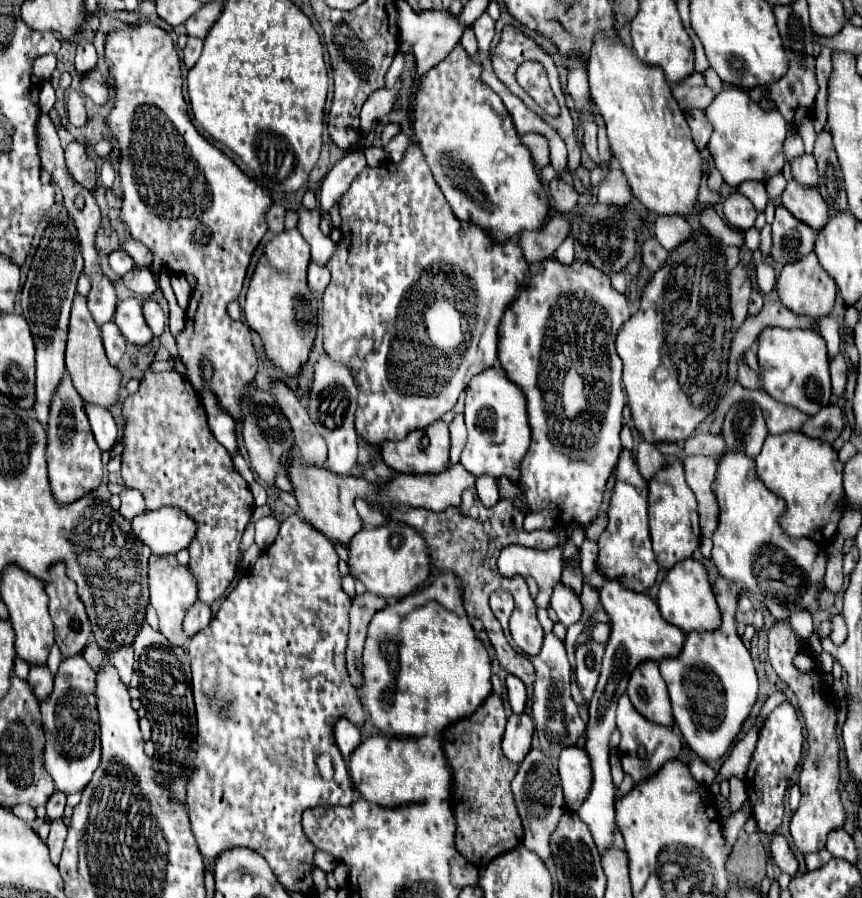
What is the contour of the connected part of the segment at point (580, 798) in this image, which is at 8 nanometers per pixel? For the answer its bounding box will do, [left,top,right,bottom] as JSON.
[558,745,590,811]

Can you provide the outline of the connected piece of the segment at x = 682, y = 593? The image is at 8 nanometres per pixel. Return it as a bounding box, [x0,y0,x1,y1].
[658,559,722,633]

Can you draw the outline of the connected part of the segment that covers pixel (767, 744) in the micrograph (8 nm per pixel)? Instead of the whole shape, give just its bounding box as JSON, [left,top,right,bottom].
[744,703,802,835]

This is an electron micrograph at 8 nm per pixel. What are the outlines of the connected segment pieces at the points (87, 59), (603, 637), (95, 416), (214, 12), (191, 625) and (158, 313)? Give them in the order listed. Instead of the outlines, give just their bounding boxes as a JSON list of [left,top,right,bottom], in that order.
[[76,41,98,75],[592,623,610,645],[86,403,118,453],[186,1,224,37],[184,601,212,637],[142,299,166,337]]

